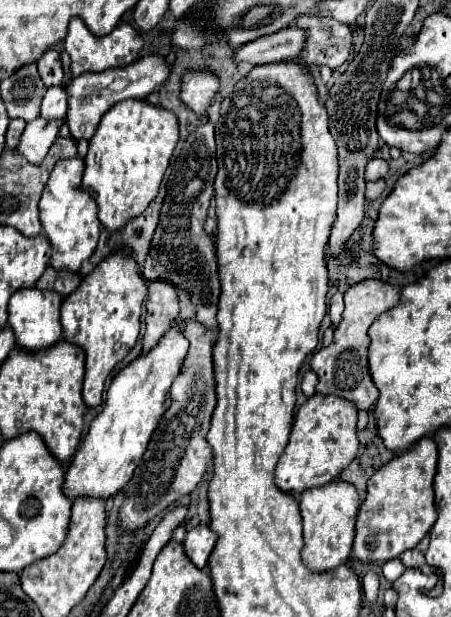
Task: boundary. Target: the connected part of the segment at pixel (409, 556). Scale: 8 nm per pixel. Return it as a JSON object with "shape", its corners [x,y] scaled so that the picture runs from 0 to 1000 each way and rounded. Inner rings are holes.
{"shape":[[[920,887],[920,890],[911,890],[911,893],[898,893],[885,906],[889,906],[889,912],[894,912],[898,919],[942,922],[942,903],[938,903],[938,896],[929,893],[929,887]]]}

